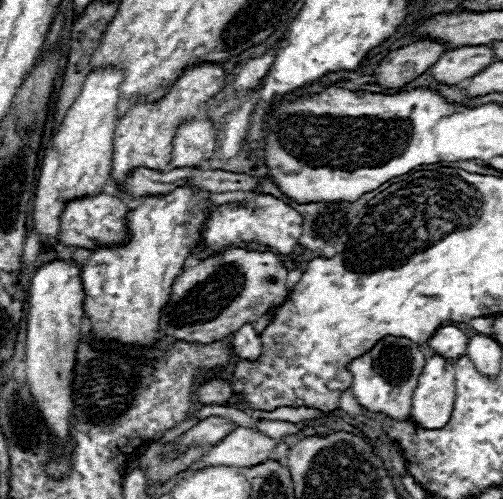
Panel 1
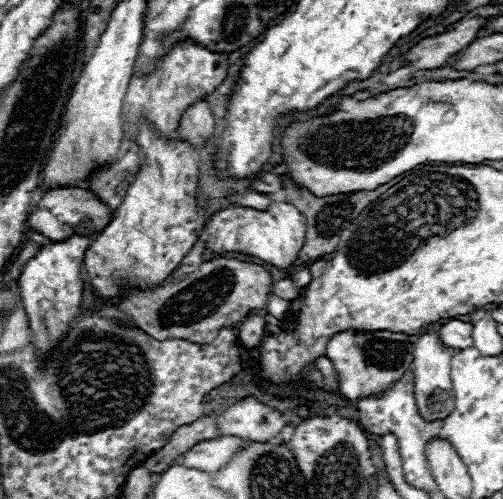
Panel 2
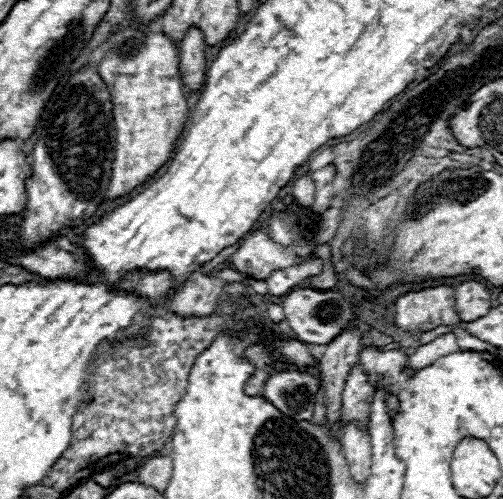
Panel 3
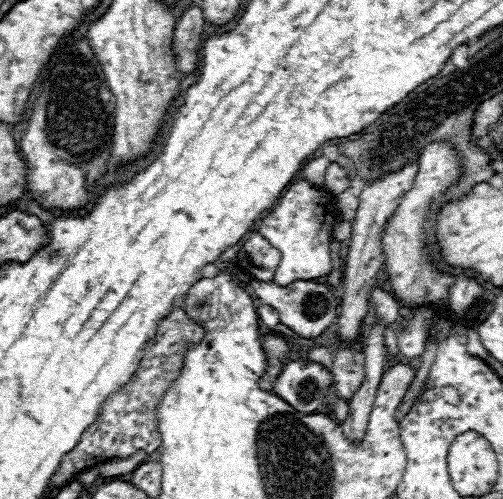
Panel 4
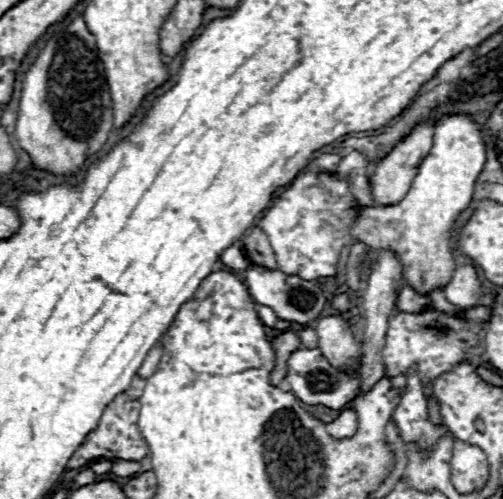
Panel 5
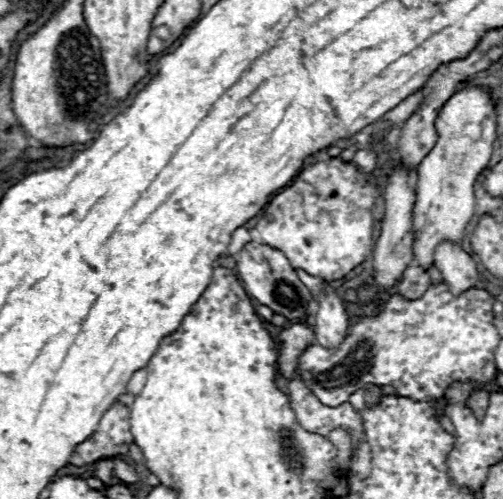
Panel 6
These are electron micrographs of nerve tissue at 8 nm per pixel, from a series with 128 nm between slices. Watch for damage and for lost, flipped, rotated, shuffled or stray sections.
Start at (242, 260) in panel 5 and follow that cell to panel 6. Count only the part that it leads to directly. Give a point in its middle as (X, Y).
(240, 238)

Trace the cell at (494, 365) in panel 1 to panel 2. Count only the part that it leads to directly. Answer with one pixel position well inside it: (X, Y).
(488, 342)

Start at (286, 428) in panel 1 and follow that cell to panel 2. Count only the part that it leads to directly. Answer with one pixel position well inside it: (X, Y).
(254, 421)

